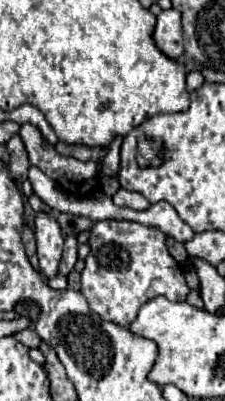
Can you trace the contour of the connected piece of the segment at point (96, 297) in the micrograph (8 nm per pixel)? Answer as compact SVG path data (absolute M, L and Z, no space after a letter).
M98 220L88 238L90 254L82 270L80 292L90 302L90 308L108 322L130 326L140 306L156 296L166 296L172 302L184 302L190 294L184 272L168 252L168 236L154 226L144 226L130 220Z

